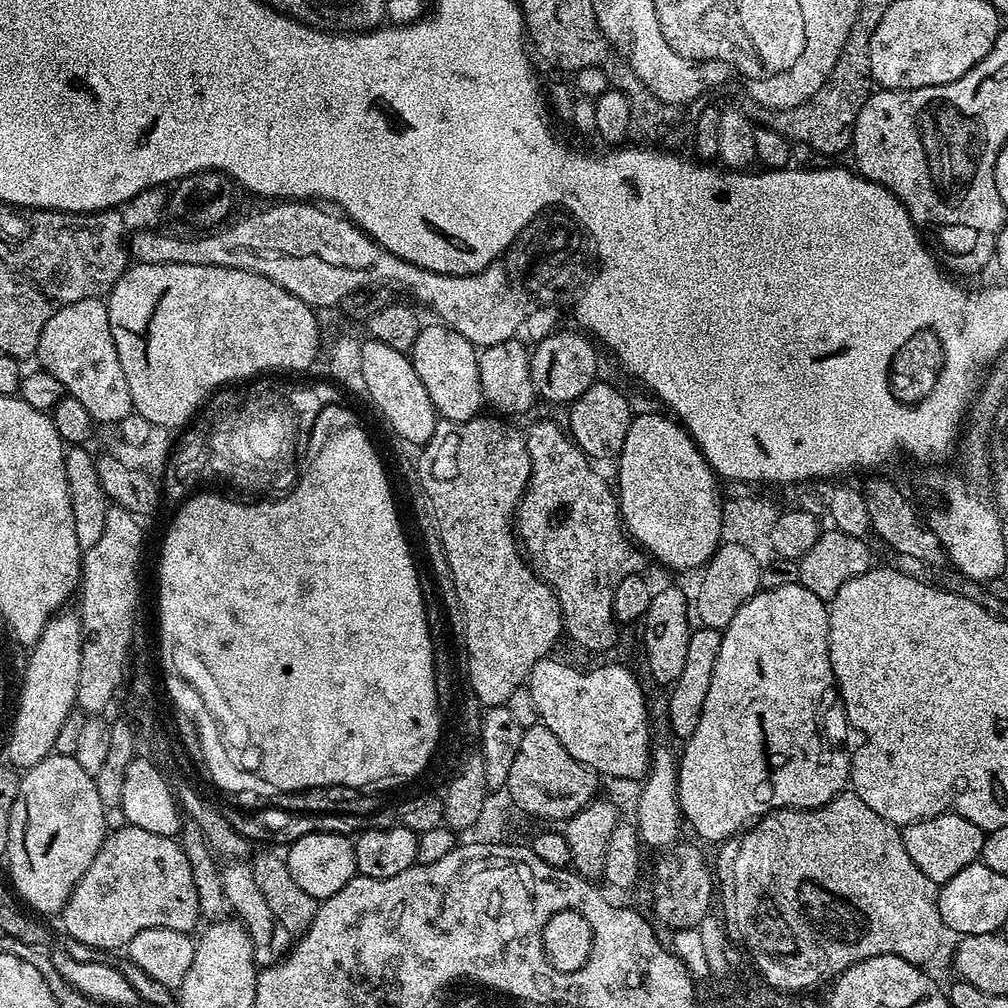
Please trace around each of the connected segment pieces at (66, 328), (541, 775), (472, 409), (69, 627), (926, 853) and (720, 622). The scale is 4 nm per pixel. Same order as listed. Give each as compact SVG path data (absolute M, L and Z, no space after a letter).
M86 298L59 308L38 338L35 359L40 360L43 371L62 382L67 395L78 398L90 410L93 421L116 426L122 418L133 415L130 386L126 386L126 374L122 374L122 362L118 362L114 334L110 334L108 305L103 299Z
M537 723L524 729L518 755L510 765L507 789L511 803L520 807L528 816L536 820L557 820L563 822L578 814L587 804L597 799L597 773L582 762L570 758L566 746L550 734L544 724Z
M440 322L425 323L421 327L418 338L414 342L410 359L418 378L422 378L422 386L426 386L426 394L430 394L430 402L434 402L437 413L446 420L473 420L485 403L482 386L479 380L479 355L473 344L462 334Z
M61 611L52 617L26 656L30 666L30 682L24 684L24 709L17 719L14 738L9 741L13 748L7 761L17 770L30 769L53 755L54 738L58 738L62 721L68 712L76 708L78 670L82 662L82 630L79 615L75 611L68 611Z
M943 812L913 824L903 825L900 837L906 846L906 854L914 861L914 866L933 880L937 886L945 884L958 870L966 870L966 866L980 860L980 851L984 845L985 829L974 826L957 812Z
M721 543L699 573L701 576L700 585L696 588L696 600L694 596L695 619L697 616L699 623L705 628L727 628L734 614L742 610L745 602L761 591L760 570L761 565L750 550L740 545Z

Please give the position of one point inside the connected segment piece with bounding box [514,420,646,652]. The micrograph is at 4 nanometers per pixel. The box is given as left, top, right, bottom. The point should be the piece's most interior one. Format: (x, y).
(568, 526)

